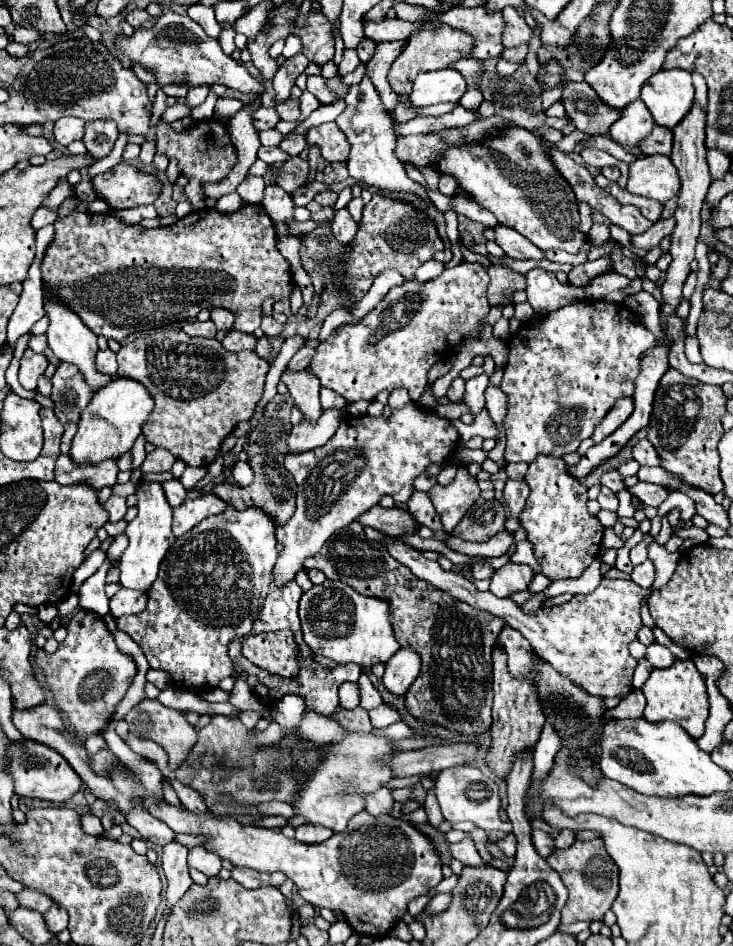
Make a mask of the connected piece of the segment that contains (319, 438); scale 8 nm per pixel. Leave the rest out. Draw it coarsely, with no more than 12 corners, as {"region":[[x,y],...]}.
{"region":[[328,409],[314,425],[294,425],[288,453],[322,447],[344,413]]}

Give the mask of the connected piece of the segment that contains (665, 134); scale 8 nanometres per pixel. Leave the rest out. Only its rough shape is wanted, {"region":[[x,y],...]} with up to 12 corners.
{"region":[[660,125],[640,143],[644,155],[666,155],[672,149],[672,131]]}

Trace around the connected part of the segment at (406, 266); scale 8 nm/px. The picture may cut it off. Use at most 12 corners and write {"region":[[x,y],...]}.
{"region":[[374,195],[348,245],[346,307],[376,275],[416,269],[444,249],[434,223]]}

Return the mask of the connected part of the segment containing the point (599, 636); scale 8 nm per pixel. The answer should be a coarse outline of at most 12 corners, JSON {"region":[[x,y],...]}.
{"region":[[398,539],[416,577],[502,617],[588,695],[624,699],[648,589],[596,591],[526,613]]}

